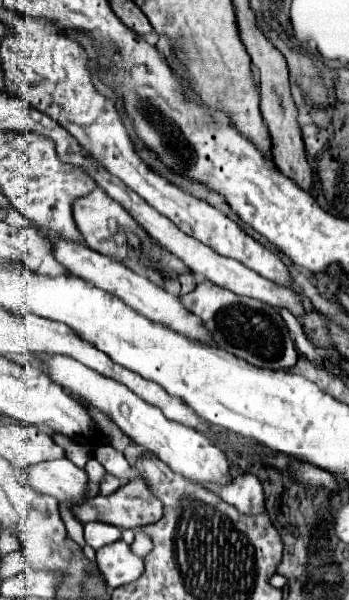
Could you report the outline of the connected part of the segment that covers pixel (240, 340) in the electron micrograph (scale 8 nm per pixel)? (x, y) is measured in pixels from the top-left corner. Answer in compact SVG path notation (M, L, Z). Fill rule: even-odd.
M210 281L198 283L198 287L192 293L182 295L180 301L190 313L194 313L202 319L204 327L212 335L212 341L218 347L222 347L224 351L228 351L240 359L246 359L248 363L254 363L256 367L266 367L272 371L290 369L296 365L298 353L294 349L294 341L292 341L282 317L278 315L278 311L272 305L262 303L258 299L240 297Z

